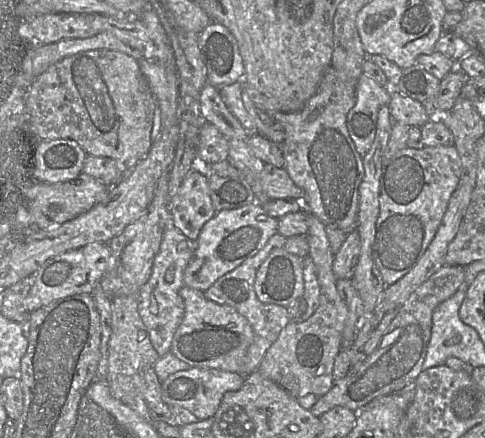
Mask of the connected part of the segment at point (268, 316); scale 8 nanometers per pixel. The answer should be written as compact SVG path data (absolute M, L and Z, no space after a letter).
M276 232L269 238L264 247L256 255L246 259L234 270L218 278L212 286L203 292L206 299L236 309L247 319L253 330L254 338L247 350L245 362L243 363L243 376L248 376L258 370L266 351L276 341L281 330L290 322L286 307L277 304L263 303L258 300L254 291L254 281L257 269L273 249L283 248L286 239L286 237Z

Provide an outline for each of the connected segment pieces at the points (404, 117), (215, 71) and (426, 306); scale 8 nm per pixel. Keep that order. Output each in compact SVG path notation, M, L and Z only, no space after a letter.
M393 88L388 108L394 123L422 127L430 120L430 114L422 104L401 95L395 88Z
M210 22L198 36L207 83L221 88L242 81L244 65L237 41L222 24Z
M444 265L420 285L391 321L373 352L360 364L352 366L345 377L334 382L325 395L318 397L310 409L311 413L320 417L337 406L358 412L377 397L400 393L413 387L416 378L423 371L422 365L431 337L433 311L457 292L464 279L464 266Z

